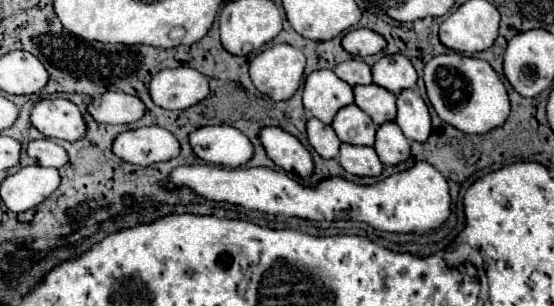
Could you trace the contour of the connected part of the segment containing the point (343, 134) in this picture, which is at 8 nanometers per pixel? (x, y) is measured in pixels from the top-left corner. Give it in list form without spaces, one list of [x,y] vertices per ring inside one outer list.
[[[347,105],[341,109],[333,121],[333,129],[343,143],[349,145],[373,145],[377,125],[373,125],[371,117],[361,111],[357,105]]]

